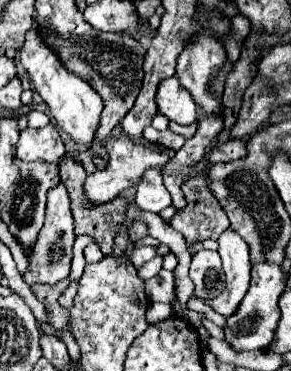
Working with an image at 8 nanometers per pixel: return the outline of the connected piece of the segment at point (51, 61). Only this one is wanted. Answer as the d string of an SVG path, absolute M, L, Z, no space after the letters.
M31 29L27 33L25 45L19 49L19 59L25 67L25 71L29 73L37 93L47 103L57 127L63 129L79 147L93 147L93 139L99 129L101 111L103 111L101 95L91 85L87 85L83 79L79 79L77 75L71 75L59 63L55 53L49 47L45 47L45 43L39 39L37 29Z

